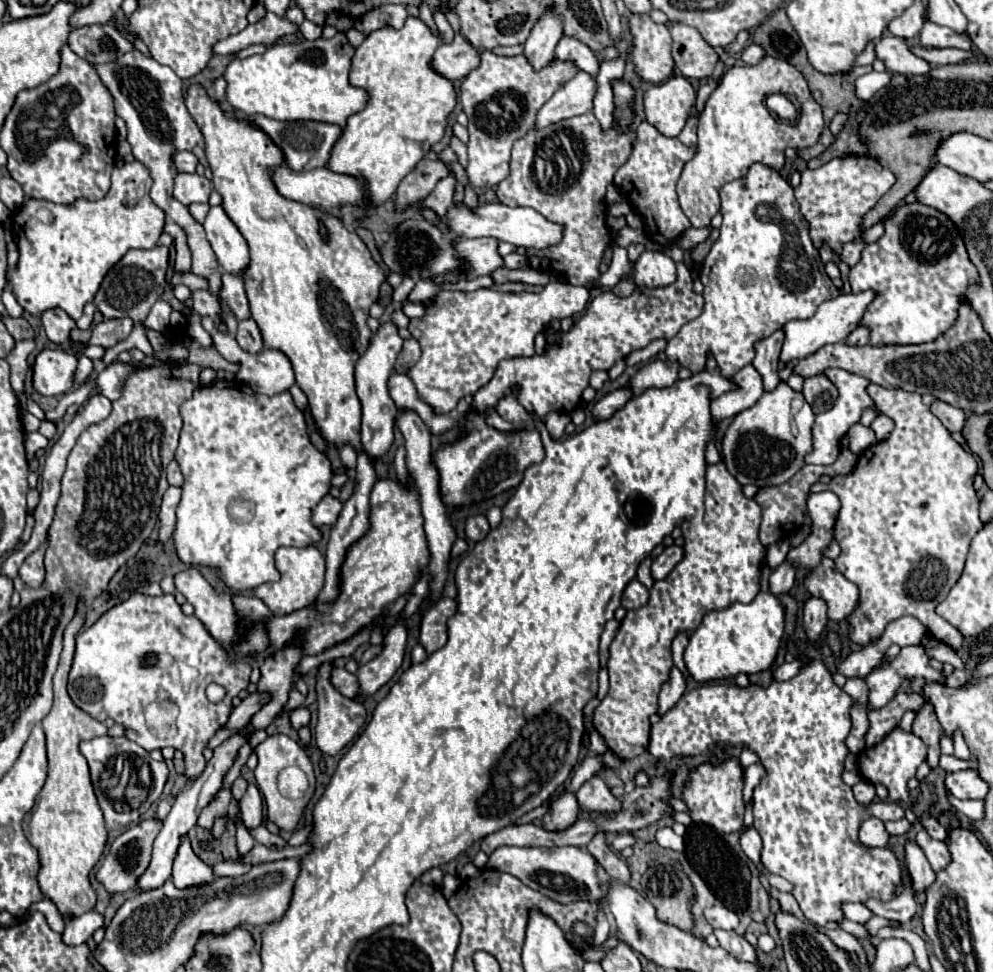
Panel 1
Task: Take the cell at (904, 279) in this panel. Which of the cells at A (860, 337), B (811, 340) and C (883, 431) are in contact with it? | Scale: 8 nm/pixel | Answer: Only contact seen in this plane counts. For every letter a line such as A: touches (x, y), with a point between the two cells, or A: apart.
A: touches (868, 330)
B: touches (869, 302)
C: apart

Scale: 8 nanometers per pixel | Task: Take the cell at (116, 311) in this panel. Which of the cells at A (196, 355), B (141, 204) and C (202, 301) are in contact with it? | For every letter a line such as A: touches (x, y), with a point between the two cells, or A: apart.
A: apart
B: touches (116, 263)
C: apart

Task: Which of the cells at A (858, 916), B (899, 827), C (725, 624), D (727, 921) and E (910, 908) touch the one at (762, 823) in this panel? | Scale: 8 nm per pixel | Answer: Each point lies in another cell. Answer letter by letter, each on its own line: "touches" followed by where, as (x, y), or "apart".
A: touches (845, 902)
B: touches (893, 820)
C: touches (715, 681)
D: apart
E: touches (878, 899)

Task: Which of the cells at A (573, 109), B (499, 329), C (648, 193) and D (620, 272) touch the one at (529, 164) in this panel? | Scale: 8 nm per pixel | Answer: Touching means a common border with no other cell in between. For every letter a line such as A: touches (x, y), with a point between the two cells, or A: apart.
A: touches (560, 121)
B: touches (579, 285)
C: touches (626, 159)
D: touches (599, 284)

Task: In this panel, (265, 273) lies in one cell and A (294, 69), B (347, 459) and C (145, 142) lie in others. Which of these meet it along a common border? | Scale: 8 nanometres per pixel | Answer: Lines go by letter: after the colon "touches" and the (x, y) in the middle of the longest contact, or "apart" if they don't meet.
A: touches (233, 110)
B: touches (349, 445)
C: touches (192, 118)

